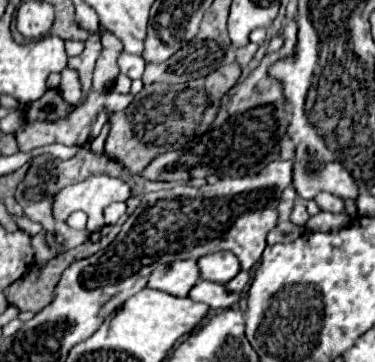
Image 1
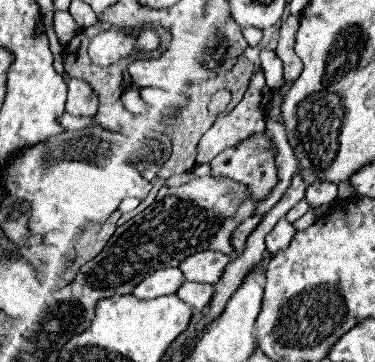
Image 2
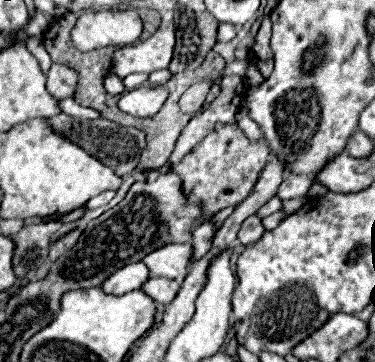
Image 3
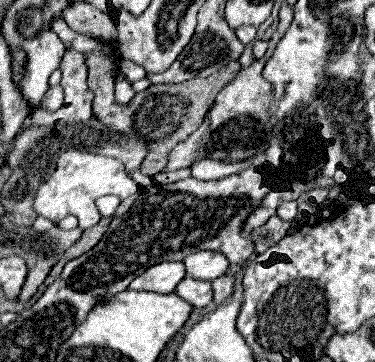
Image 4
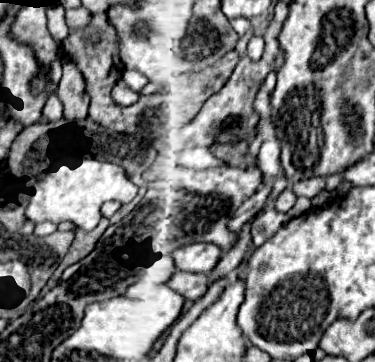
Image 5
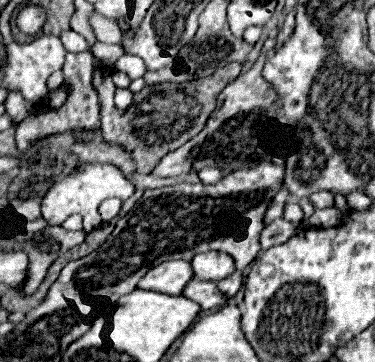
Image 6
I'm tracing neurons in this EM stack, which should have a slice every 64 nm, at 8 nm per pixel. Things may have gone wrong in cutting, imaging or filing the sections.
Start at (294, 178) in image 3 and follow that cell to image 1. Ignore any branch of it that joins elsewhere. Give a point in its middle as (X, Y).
(335, 204)

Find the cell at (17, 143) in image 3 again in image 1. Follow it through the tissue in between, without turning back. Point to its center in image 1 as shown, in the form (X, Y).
(93, 196)

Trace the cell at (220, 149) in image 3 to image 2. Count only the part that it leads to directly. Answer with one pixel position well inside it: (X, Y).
(252, 163)

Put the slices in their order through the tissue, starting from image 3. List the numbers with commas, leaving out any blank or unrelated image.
3, 2, 5, 4, 6, 1

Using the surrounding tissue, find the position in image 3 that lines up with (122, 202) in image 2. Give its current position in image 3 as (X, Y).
(97, 198)

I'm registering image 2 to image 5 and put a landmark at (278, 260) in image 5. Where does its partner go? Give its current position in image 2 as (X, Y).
(293, 272)

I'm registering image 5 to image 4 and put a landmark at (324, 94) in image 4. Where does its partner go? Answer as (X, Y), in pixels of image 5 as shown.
(324, 88)

